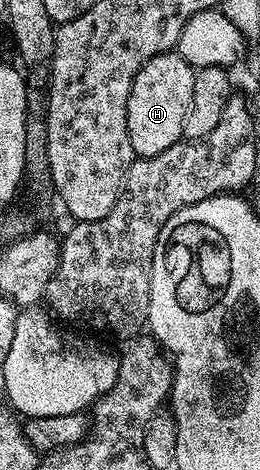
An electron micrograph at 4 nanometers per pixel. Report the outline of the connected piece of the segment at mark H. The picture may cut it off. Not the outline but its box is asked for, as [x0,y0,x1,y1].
[127,51,196,158]

